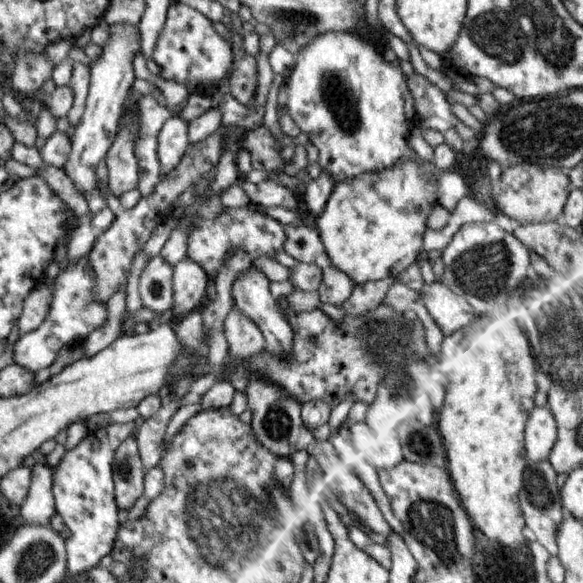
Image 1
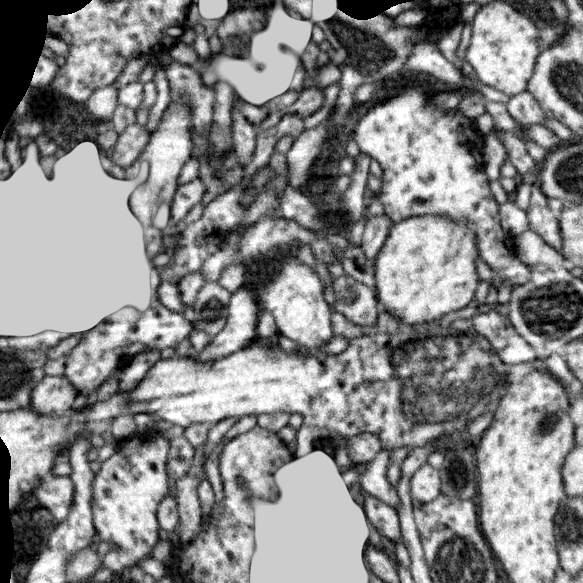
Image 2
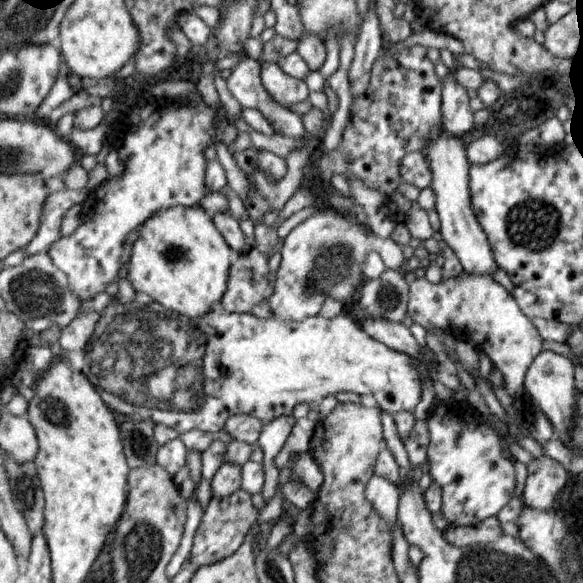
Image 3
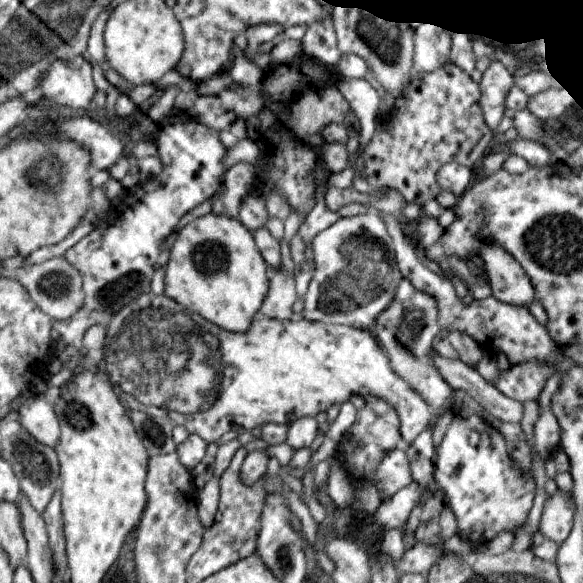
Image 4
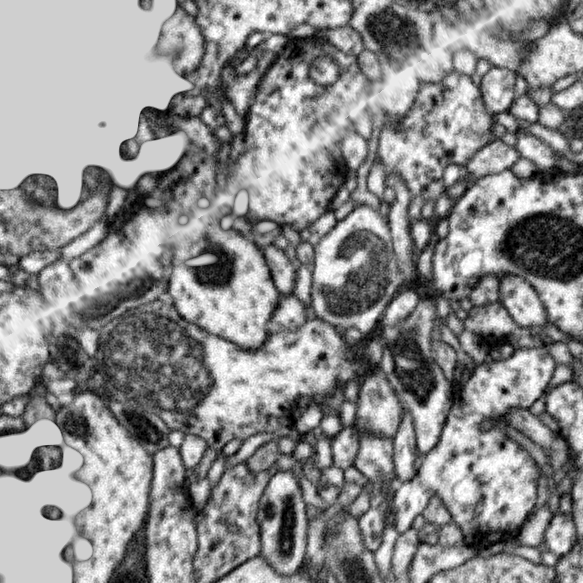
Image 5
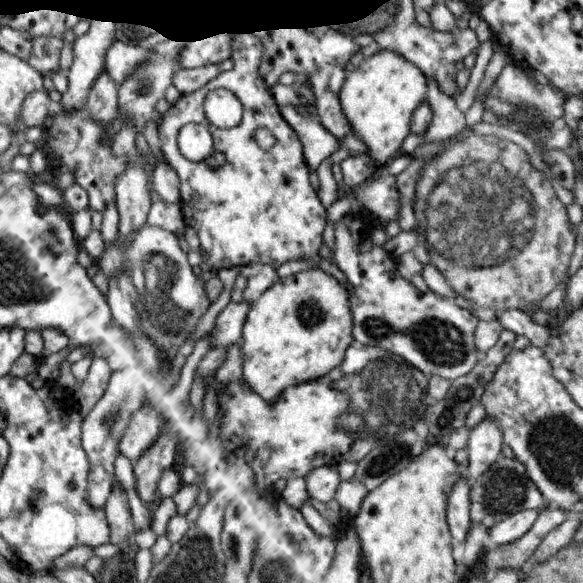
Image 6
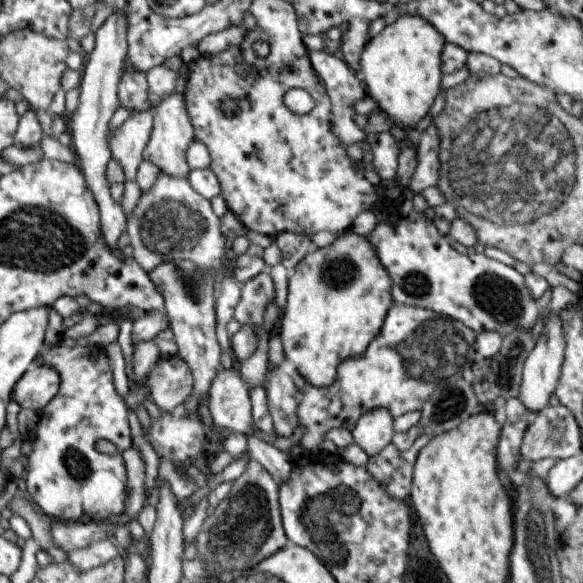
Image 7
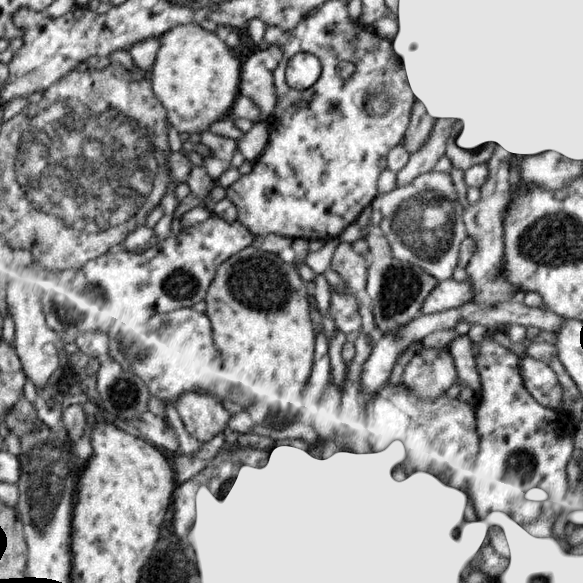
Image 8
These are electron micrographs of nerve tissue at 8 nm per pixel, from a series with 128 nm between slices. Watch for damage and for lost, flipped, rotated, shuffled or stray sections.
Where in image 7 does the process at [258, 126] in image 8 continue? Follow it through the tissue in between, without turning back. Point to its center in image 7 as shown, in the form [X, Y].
[346, 88]

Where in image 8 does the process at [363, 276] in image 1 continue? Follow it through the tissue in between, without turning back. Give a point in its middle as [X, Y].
[258, 307]

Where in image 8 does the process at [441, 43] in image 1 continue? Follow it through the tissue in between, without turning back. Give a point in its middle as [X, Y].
[196, 77]

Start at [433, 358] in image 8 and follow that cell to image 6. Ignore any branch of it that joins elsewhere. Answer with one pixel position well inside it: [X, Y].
[145, 427]

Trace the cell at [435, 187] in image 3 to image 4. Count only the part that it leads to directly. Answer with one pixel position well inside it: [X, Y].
[508, 284]

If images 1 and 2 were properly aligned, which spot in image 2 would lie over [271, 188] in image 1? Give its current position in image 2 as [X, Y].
[343, 212]

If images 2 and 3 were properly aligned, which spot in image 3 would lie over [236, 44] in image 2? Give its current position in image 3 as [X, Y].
[352, 21]

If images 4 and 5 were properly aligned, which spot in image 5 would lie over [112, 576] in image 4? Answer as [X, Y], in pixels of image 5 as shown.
[107, 580]

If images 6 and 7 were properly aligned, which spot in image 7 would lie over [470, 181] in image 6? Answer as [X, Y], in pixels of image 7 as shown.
[509, 133]

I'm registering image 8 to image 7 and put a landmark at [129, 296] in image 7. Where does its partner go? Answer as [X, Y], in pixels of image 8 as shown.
[459, 298]

